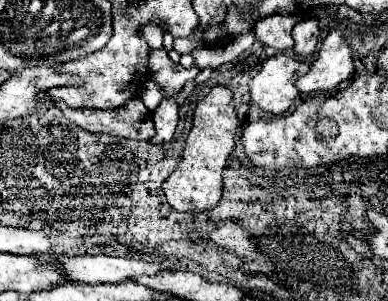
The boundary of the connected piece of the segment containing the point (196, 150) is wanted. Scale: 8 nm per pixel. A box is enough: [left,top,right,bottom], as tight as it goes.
[161,86,239,212]

